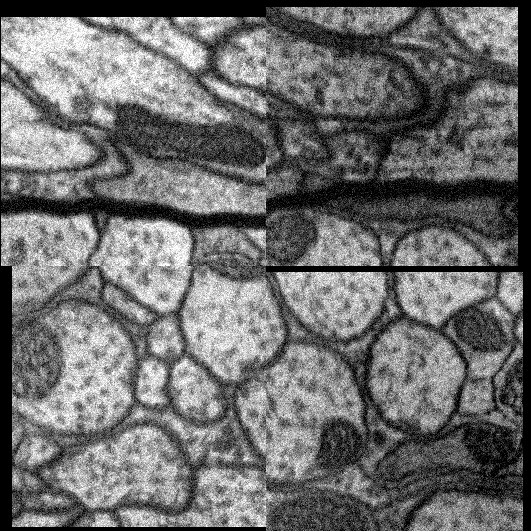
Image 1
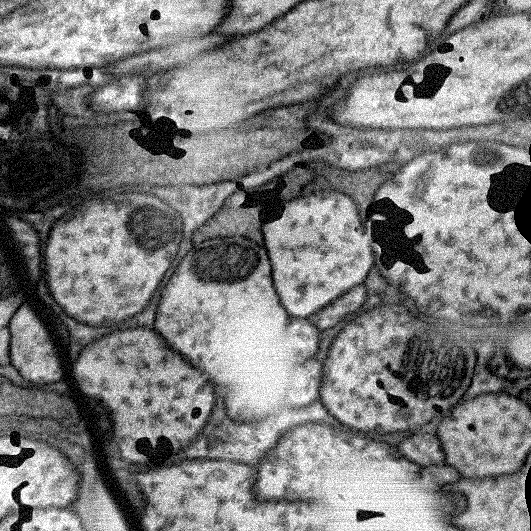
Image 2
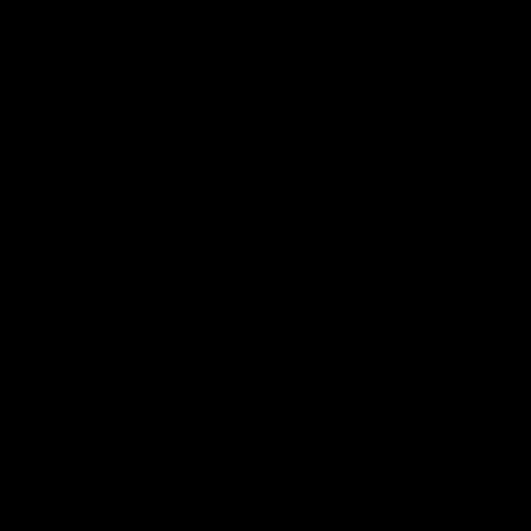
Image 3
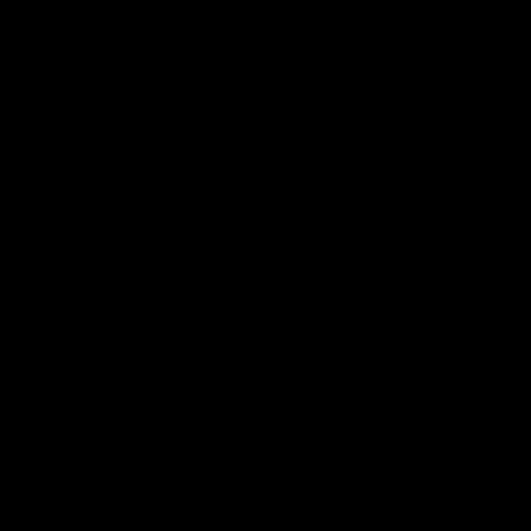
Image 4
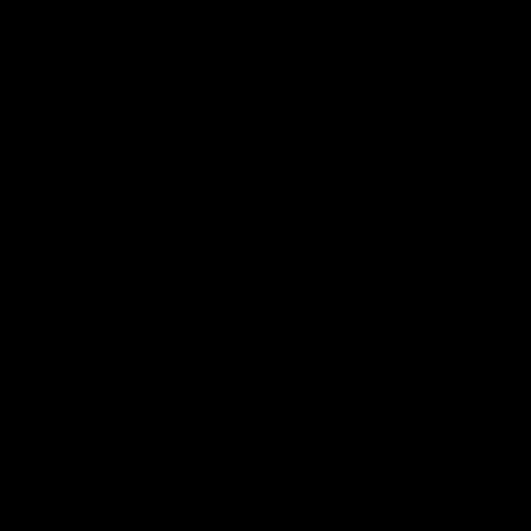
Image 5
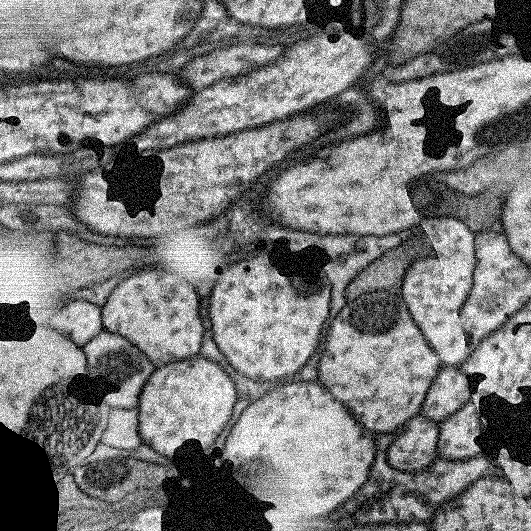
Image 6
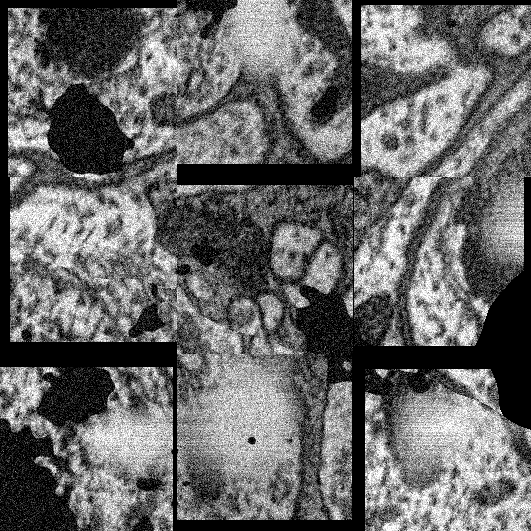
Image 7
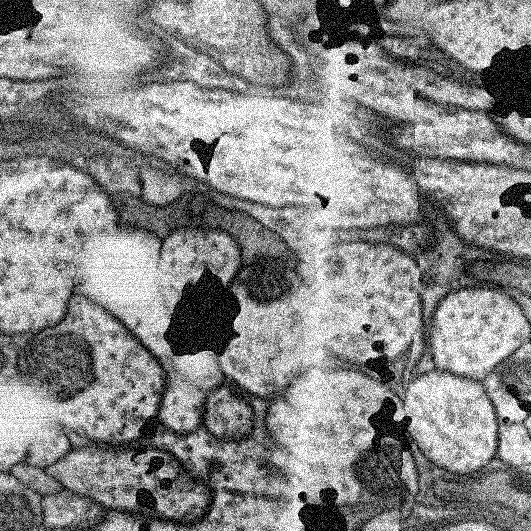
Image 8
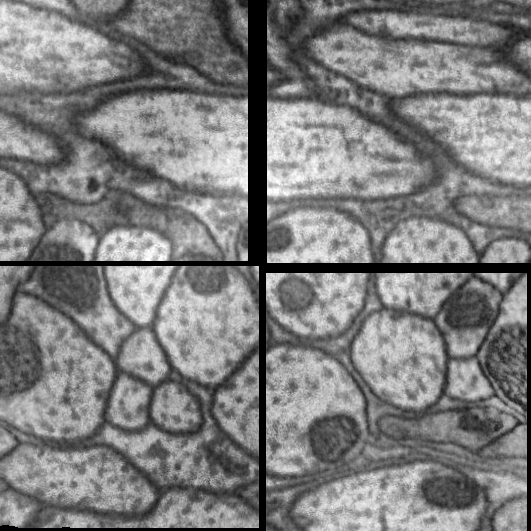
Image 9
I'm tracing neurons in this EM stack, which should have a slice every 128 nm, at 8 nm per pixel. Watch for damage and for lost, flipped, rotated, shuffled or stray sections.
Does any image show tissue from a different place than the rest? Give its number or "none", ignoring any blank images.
7

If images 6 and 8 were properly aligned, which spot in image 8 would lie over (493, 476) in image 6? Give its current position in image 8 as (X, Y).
(155, 445)

